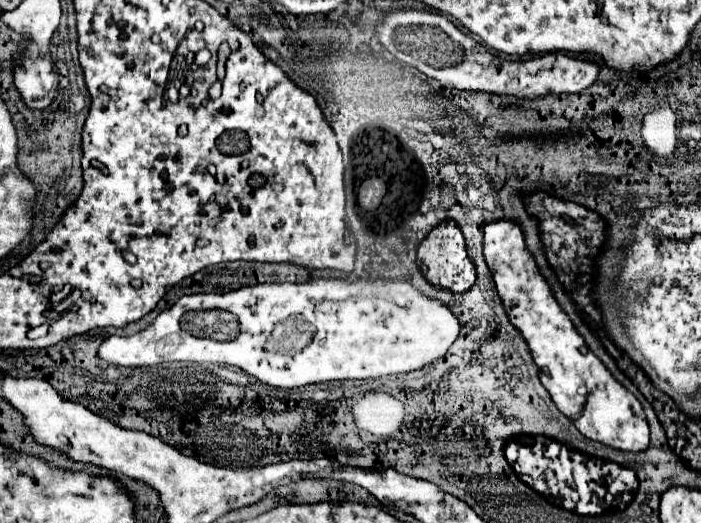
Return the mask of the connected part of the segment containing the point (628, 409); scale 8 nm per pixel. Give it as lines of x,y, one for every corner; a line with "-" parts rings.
497,220
485,226
483,232
483,256
493,272
493,282
505,306
507,318
527,342
531,358
539,368
539,380
551,394
551,400
561,414
573,420
585,438
597,440
615,450
647,450
649,424
641,404
585,346
585,340
577,334
569,316
555,302
549,284
541,278
537,264
525,246
523,230
511,220

